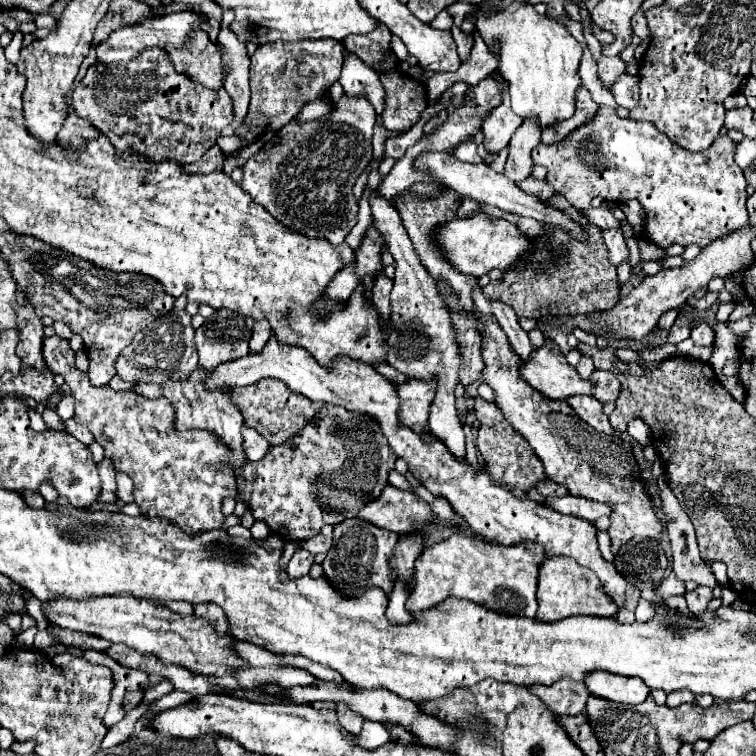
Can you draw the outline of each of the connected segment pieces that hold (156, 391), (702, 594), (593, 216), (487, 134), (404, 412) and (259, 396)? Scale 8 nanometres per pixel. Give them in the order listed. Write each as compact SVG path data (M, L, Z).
M136 384L134 391L137 394L144 394L147 398L160 398L162 396L162 388L156 384Z
M698 586L696 590L692 592L686 592L686 602L688 602L688 608L692 614L702 614L708 606L708 602L712 600L712 590L706 588L706 586Z
M590 206L588 210L584 210L584 214L588 216L588 220L590 220L592 224L600 226L602 230L604 230L604 228L616 228L616 226L622 226L622 222L616 220L614 214L612 214L608 208L604 208L604 206L600 206L600 208L592 208L592 206Z
M504 86L502 92L502 102L500 106L492 108L488 114L488 120L484 120L482 130L484 130L484 146L490 152L500 152L516 132L516 128L522 124L520 116L516 116L510 108L508 100L508 86Z
M408 380L398 384L400 422L420 432L428 424L430 406L434 402L438 380Z
M264 378L246 388L234 388L230 396L238 406L238 410L242 412L244 424L256 430L262 438L266 438L270 446L278 446L284 444L284 440L290 440L300 428L304 428L310 420L314 420L322 410L318 402L312 402L306 396L292 392L284 382L274 378Z

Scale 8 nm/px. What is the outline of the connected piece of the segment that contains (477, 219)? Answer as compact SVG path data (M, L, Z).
M476 212L476 216L466 216L464 220L452 220L452 224L444 224L444 228L436 232L436 244L440 244L440 252L448 256L448 264L452 264L458 272L474 278L488 274L492 268L512 268L528 250L528 238L514 224L502 218L490 218L484 212Z

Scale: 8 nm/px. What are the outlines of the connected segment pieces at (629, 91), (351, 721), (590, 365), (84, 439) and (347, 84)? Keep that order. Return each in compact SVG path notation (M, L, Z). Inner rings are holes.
M624 72L624 74L610 86L610 91L619 106L631 110L638 104L640 98L638 82L638 76Z
M338 704L336 712L338 712L338 718L340 718L340 724L342 724L344 728L348 728L348 732L352 732L352 734L358 734L358 732L362 730L364 718L362 718L360 714L352 712L352 710L350 710L346 704Z
M582 356L576 370L582 379L588 380L594 372L595 366L591 358Z
M74 418L65 421L65 426L68 433L85 445L88 446L95 441L93 434L88 430L88 428L86 428L86 426L82 426L82 424L78 424Z
M344 52L344 66L340 74L340 84L348 96L364 96L372 102L376 112L382 112L384 90L378 80L378 74L368 68L354 52Z

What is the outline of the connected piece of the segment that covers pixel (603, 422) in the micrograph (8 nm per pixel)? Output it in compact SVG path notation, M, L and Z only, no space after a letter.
M570 396L568 404L574 408L574 412L592 428L604 434L612 434L612 426L608 424L608 416L602 412L602 404L592 396Z

